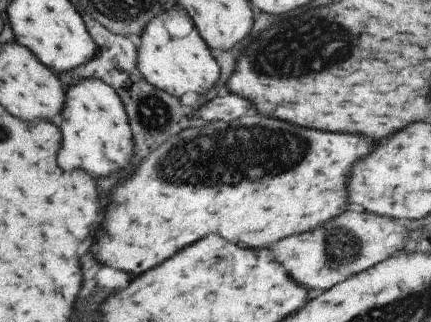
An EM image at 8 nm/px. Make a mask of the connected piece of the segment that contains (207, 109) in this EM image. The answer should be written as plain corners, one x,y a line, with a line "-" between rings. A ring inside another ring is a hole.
228,93
224,97
212,99
210,103
204,103
192,115
192,119
198,120
199,123
202,121
201,124
208,121
234,121
234,119
246,115
250,107
252,107
250,101
246,101
246,99
242,99
242,97
234,95
234,93
-
194,117
200,117
200,119
194,119

